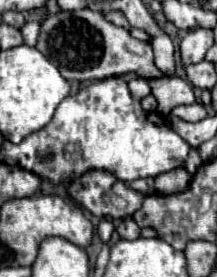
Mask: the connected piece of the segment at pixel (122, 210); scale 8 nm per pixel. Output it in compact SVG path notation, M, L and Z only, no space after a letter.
M91 169L73 179L67 187L69 197L97 217L131 217L145 201L145 195L131 189L109 171Z

